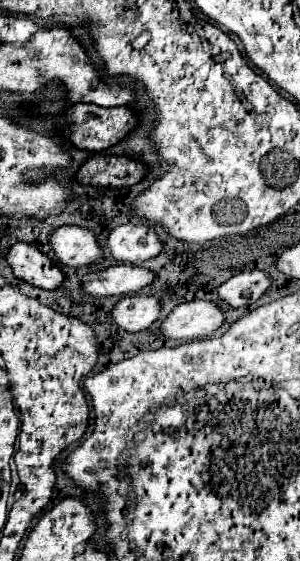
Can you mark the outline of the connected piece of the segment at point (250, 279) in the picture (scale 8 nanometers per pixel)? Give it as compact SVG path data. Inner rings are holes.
M251 270L251 272L235 274L225 284L221 284L219 296L231 308L241 308L241 306L255 304L271 286L273 280L269 274L261 270Z

